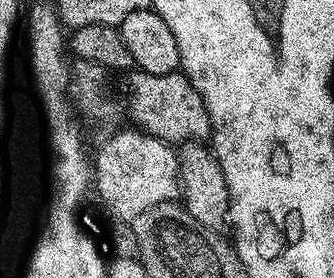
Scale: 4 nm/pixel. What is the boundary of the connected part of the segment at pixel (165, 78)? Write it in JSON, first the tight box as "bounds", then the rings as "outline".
{"bounds":[128,72,210,144],"outline":[[[134,72],[130,78],[130,106],[128,102],[128,118],[134,122],[137,129],[146,134],[151,134],[161,142],[171,144],[185,144],[191,140],[206,140],[210,137],[210,117],[206,111],[200,92],[196,92],[194,85],[186,79],[186,75],[181,72],[173,74],[144,74]]]}

